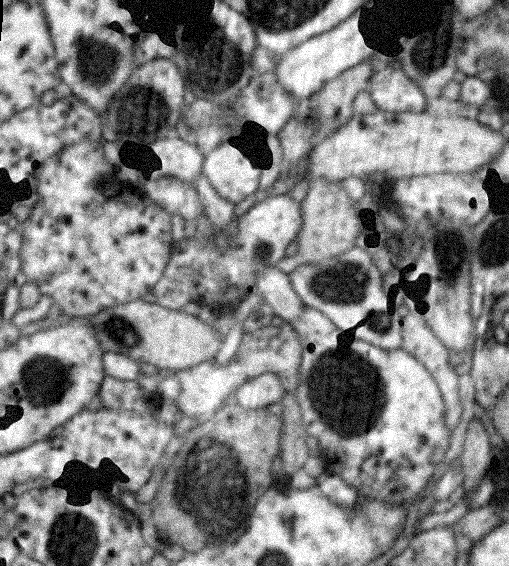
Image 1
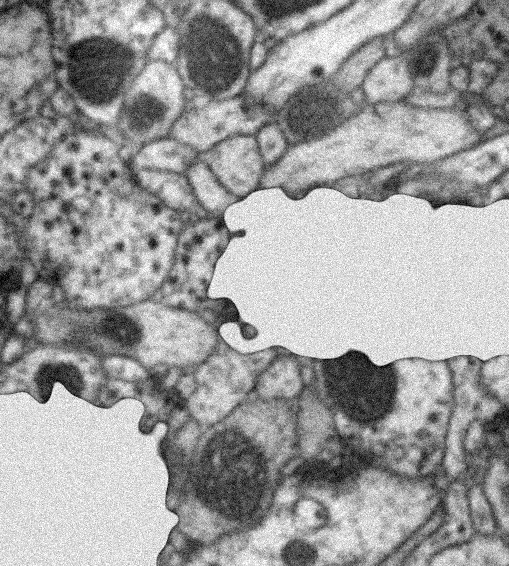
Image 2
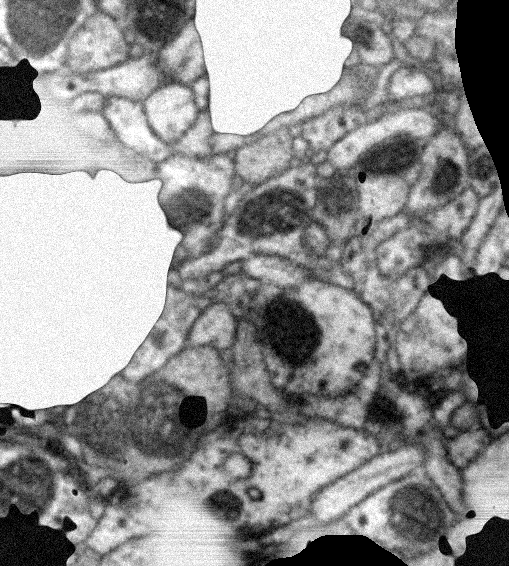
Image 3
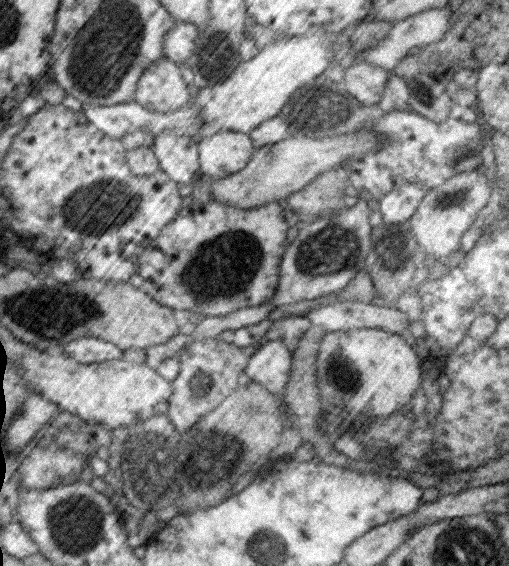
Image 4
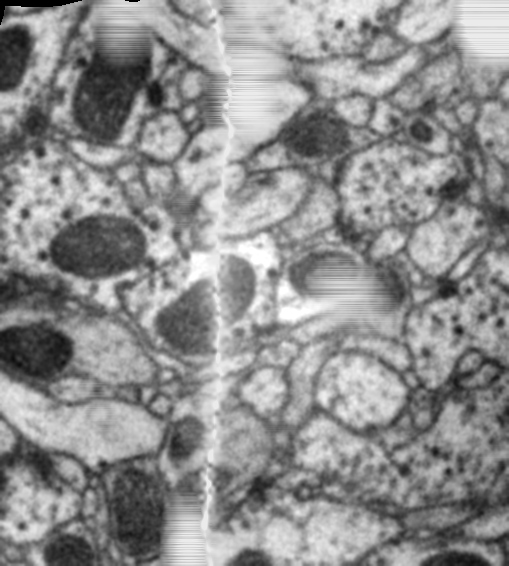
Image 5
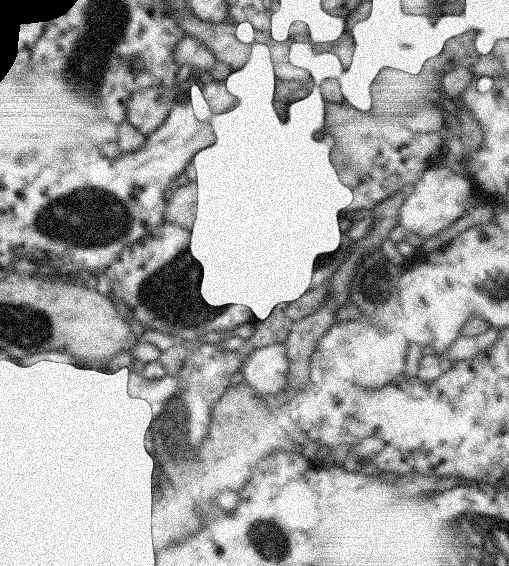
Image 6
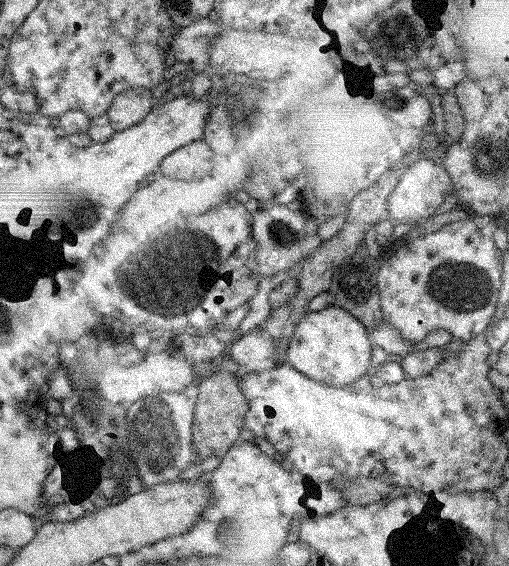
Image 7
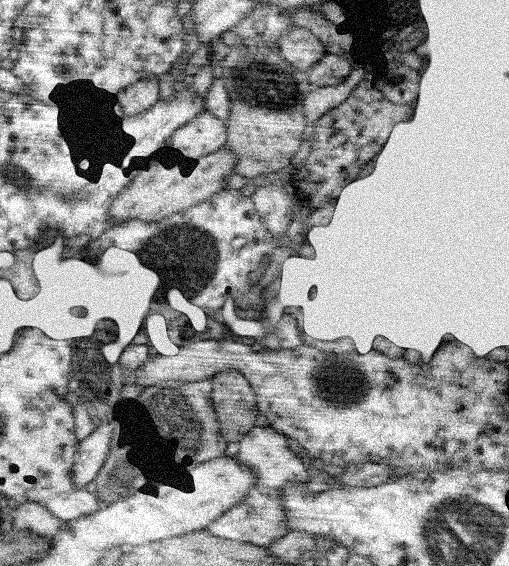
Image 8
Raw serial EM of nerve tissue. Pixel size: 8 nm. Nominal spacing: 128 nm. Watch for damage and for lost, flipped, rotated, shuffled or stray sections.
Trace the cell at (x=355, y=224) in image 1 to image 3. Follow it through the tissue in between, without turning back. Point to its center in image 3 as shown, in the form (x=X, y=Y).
(x=270, y=157)

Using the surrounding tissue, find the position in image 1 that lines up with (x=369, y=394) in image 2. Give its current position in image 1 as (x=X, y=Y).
(x=357, y=404)

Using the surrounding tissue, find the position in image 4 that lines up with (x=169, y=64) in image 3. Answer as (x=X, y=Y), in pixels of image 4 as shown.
(x=223, y=106)

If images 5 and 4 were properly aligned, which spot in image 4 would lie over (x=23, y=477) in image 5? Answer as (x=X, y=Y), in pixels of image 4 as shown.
(x=35, y=438)

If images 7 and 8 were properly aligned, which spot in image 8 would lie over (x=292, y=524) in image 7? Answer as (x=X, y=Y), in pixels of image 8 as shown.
(x=306, y=507)

